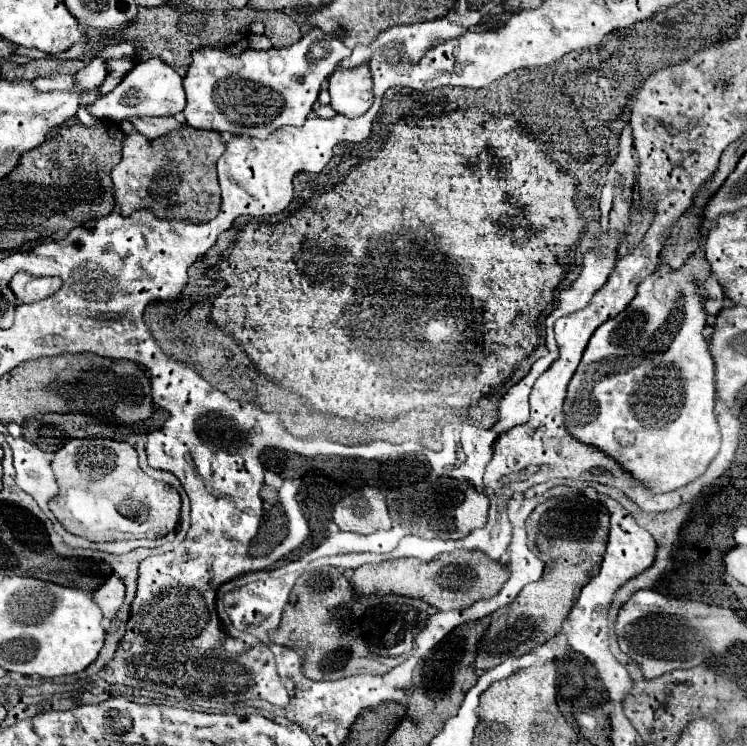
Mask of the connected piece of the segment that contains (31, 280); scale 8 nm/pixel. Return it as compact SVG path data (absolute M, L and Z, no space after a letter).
M16 272L10 286L20 302L36 302L52 296L60 290L62 280L56 276L32 276L28 272Z

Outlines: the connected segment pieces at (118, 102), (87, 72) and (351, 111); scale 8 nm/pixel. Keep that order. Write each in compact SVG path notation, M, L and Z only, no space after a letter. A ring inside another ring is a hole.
M150 58L138 62L110 94L102 96L86 110L90 110L90 114L96 118L108 118L120 122L132 116L174 116L182 112L184 106L186 106L186 96L180 74L160 58Z
M100 56L92 58L84 66L84 70L80 70L80 74L76 74L76 80L84 90L98 88L104 82L104 78L106 78L106 70L104 70L104 60Z
M366 64L358 68L340 68L328 80L332 96L330 104L338 114L356 118L368 112L368 108L374 102L374 94L372 94L372 74Z

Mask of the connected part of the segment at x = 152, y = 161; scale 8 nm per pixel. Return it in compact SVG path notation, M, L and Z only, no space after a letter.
M182 124L180 130L174 130L168 136L160 136L154 140L148 140L140 134L128 134L124 138L124 150L120 164L112 170L112 182L114 182L114 198L116 206L122 214L136 212L140 208L152 208L158 216L168 218L192 218L194 222L200 220L212 220L220 210L220 186L216 178L216 160L224 154L226 144L222 142L222 136L212 130L196 130L188 124Z

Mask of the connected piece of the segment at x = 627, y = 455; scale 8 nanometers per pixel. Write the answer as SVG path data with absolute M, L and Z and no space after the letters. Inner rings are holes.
M700 248L696 254L692 254L692 258L688 258L688 266L684 270L664 270L664 266L658 268L658 272L654 272L652 276L648 276L640 286L638 286L638 294L636 298L628 304L626 310L622 310L616 318L604 322L590 338L584 356L568 384L568 394L564 400L564 428L568 430L568 434L586 444L592 446L600 452L604 452L606 456L610 456L614 462L620 464L620 468L624 468L626 472L630 472L630 476L634 480L638 480L644 488L648 488L652 494L664 494L664 492L672 492L676 488L686 486L688 482L692 482L694 478L698 478L700 474L706 472L708 464L712 462L712 458L718 454L720 448L720 430L718 430L718 422L714 416L714 360L708 352L708 342L704 338L704 328L708 326L708 316L702 310L702 298L698 294L698 286L694 282L694 278L710 274L710 268L706 266L706 258L704 258L704 250Z

